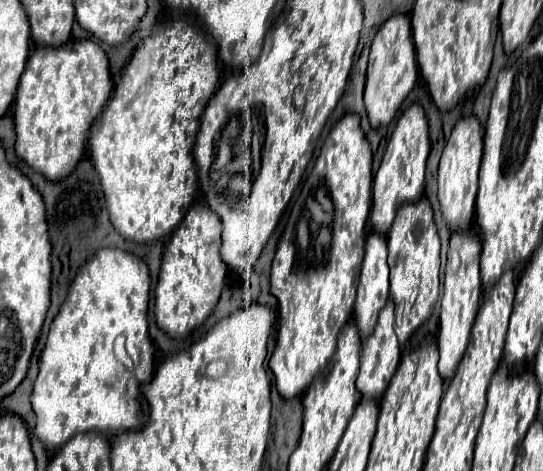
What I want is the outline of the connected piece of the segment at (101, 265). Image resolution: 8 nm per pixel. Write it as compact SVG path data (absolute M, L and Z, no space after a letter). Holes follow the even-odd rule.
M104 248L98 250L88 262L78 270L72 280L66 300L56 314L46 346L40 356L40 372L34 382L32 392L32 408L36 414L36 436L44 442L46 448L56 450L74 438L80 432L106 432L116 434L122 430L142 428L148 416L144 408L144 398L140 398L140 384L150 382L154 372L154 344L148 336L148 298L150 298L150 274L144 260L138 256ZM124 334L128 362L120 362L114 354L116 338Z

